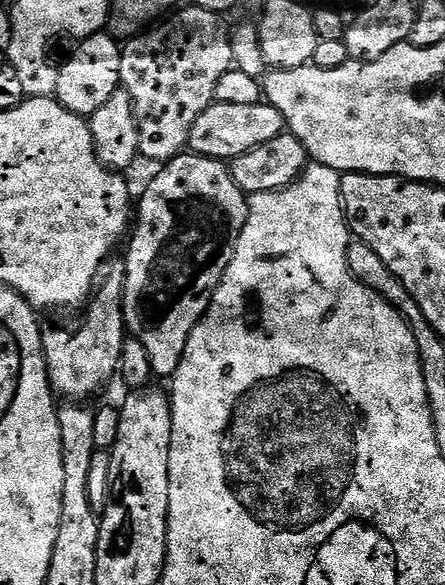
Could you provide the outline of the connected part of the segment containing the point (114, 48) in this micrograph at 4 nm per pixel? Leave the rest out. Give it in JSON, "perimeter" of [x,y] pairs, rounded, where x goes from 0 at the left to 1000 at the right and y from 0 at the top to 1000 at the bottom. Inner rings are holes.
{"perimeter":[[[243,55],[207,58],[171,74],[164,94],[133,113],[133,144],[124,162],[142,185],[184,198],[222,191],[272,147],[272,79]]]}

